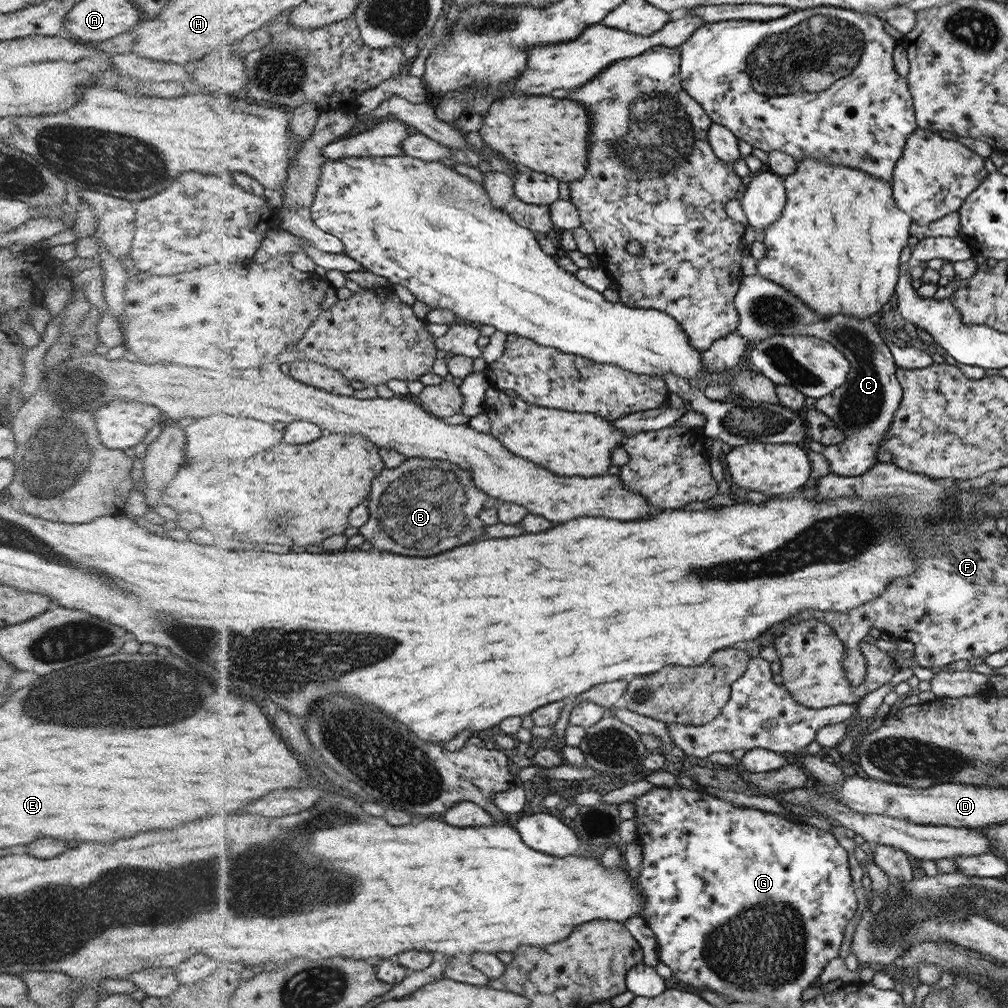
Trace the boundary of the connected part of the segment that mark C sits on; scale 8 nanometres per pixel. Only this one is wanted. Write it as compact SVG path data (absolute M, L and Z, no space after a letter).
M762 275L745 276L736 306L741 317L737 334L749 343L756 344L776 334L800 334L825 340L845 353L850 362L848 378L832 393L817 399L815 408L834 420L847 439L825 446L822 454L828 459L831 472L838 476L858 476L880 463L874 454L881 449L881 440L891 427L904 395L897 379L895 345L899 340L878 328L876 319L871 317L859 319L843 314L823 317L794 293Z

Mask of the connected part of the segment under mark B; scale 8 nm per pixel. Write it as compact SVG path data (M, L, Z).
M415 456L409 458L400 468L387 468L377 476L370 498L371 519L360 532L367 540L378 546L377 550L388 550L404 556L438 556L442 552L464 546L472 540L478 540L486 527L478 518L480 510L496 508L500 504L498 498L488 496L474 484L473 476L459 464Z

